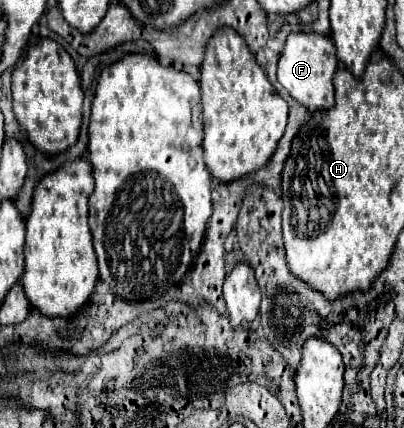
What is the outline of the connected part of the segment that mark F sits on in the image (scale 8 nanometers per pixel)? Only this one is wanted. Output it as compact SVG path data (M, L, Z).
M291 32L279 58L277 78L287 88L287 92L309 112L329 110L335 104L333 74L337 72L337 64L339 60L335 56L335 44L331 44L331 38L315 32Z

